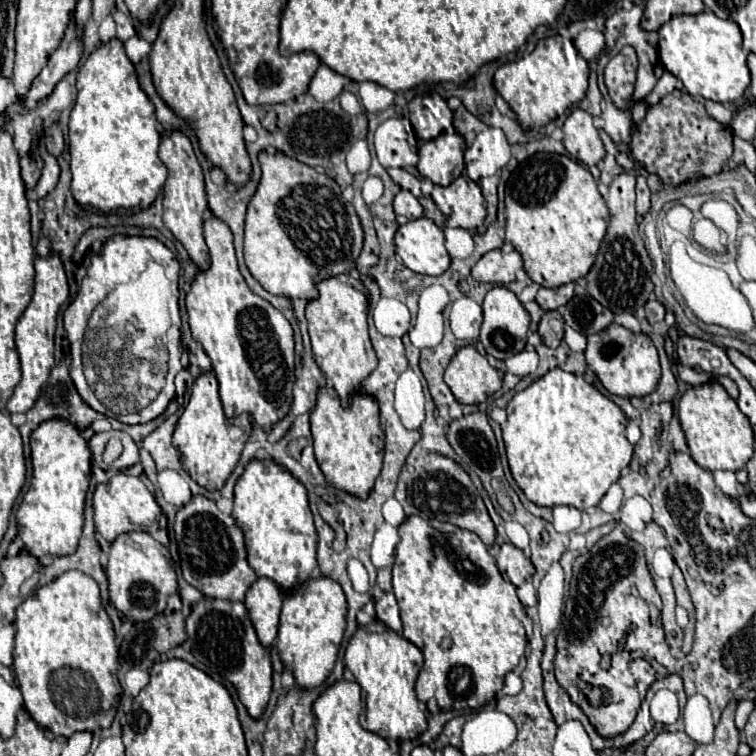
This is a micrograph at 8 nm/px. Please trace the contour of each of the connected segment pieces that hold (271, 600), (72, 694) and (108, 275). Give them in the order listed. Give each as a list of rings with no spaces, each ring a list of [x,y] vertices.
[[[258,578],[250,586],[244,604],[248,608],[260,644],[264,648],[270,648],[278,634],[278,620],[282,608],[282,594],[278,586],[268,578]]]
[[[70,570],[28,596],[18,606],[14,624],[14,672],[18,688],[24,696],[24,710],[34,718],[34,722],[38,722],[42,728],[48,728],[58,738],[70,738],[76,732],[110,728],[122,696],[122,686],[116,676],[118,646],[112,622],[100,604],[98,584],[90,576]]]
[[[112,236],[112,238],[102,246],[100,254],[92,260],[92,264],[90,264],[90,268],[88,268],[88,274],[86,274],[86,278],[84,278],[84,282],[82,282],[82,288],[80,288],[80,292],[78,292],[78,296],[76,296],[76,300],[74,300],[74,302],[66,308],[66,312],[64,312],[64,330],[66,330],[66,338],[68,338],[68,342],[70,342],[70,354],[72,354],[70,378],[74,380],[76,390],[78,390],[78,394],[82,396],[82,400],[84,400],[90,408],[94,408],[94,410],[98,410],[100,414],[106,414],[106,416],[110,416],[110,412],[98,402],[98,398],[94,396],[94,392],[90,390],[90,386],[86,384],[84,374],[82,374],[82,362],[80,362],[82,352],[80,352],[80,346],[82,346],[84,330],[86,330],[86,326],[88,326],[88,318],[90,318],[92,310],[108,296],[108,292],[112,292],[112,290],[116,288],[116,284],[120,284],[120,282],[136,280],[136,278],[144,272],[144,268],[146,268],[146,264],[148,264],[150,260],[160,262],[160,264],[166,268],[166,276],[174,282],[174,286],[178,284],[178,270],[180,270],[180,266],[178,266],[178,262],[174,262],[174,254],[172,254],[162,242],[158,242],[156,238],[140,238],[140,236],[134,236],[134,238],[128,238],[128,236]]]

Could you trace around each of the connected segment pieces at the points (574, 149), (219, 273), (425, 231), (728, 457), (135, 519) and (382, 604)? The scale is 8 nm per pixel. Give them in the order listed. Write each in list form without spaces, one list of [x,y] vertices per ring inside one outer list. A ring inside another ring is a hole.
[[[580,108],[572,110],[570,116],[566,118],[562,130],[564,130],[562,144],[566,146],[566,150],[570,152],[572,158],[580,160],[586,166],[598,164],[604,158],[604,154],[606,154],[604,144],[600,140],[598,130],[594,128],[592,116],[588,112],[584,112]]]
[[[210,216],[204,222],[204,238],[212,266],[196,274],[186,296],[192,336],[212,362],[226,418],[248,414],[252,424],[270,430],[290,414],[296,382],[294,330],[282,312],[246,286],[236,264],[230,228],[216,216]]]
[[[428,218],[400,226],[394,242],[398,256],[412,272],[438,276],[450,266],[450,256],[444,248],[444,232]]]
[[[708,382],[686,390],[678,404],[678,420],[686,434],[690,456],[704,470],[738,472],[752,458],[754,452],[752,426],[748,418],[740,412],[738,404],[728,396],[728,392],[720,384]]]
[[[118,472],[108,482],[96,486],[92,496],[92,508],[94,508],[96,530],[108,542],[114,542],[116,536],[124,532],[134,532],[134,530],[154,532],[158,528],[158,518],[162,512],[156,498],[148,492],[144,480],[138,476],[126,476],[124,472]]]
[[[384,592],[376,600],[376,618],[396,634],[402,634],[402,622],[398,616],[398,604],[392,592]]]

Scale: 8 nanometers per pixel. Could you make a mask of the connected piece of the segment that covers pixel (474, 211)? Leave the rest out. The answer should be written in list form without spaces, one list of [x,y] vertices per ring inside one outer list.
[[[466,174],[458,176],[450,186],[434,186],[432,200],[446,218],[446,226],[474,230],[486,218],[486,200],[476,182]]]

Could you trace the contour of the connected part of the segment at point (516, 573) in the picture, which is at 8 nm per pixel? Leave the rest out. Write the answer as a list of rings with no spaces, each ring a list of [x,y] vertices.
[[[512,544],[500,546],[496,562],[498,562],[500,574],[504,576],[504,580],[512,582],[514,586],[520,586],[534,574],[534,566],[532,566],[530,558],[526,558],[524,552]]]

